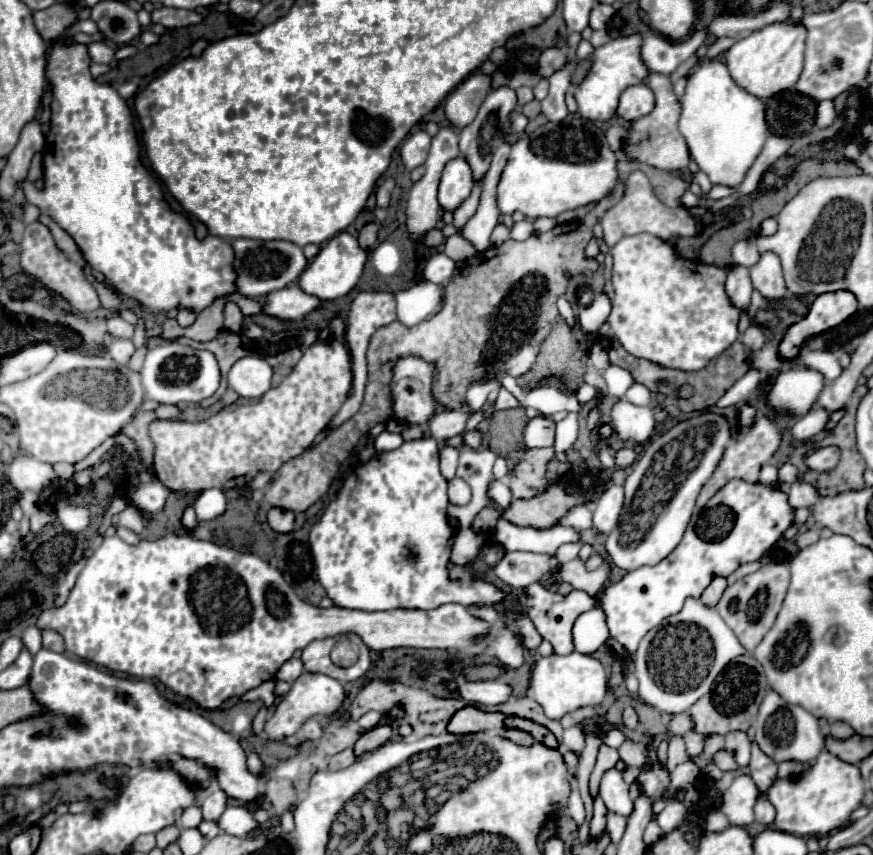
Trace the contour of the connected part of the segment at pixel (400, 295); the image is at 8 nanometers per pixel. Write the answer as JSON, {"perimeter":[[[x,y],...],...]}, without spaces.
{"perimeter":[[[417,282],[409,290],[395,292],[395,298],[399,302],[399,322],[405,326],[417,326],[427,314],[437,312],[441,294],[445,284],[431,284],[431,282]]]}

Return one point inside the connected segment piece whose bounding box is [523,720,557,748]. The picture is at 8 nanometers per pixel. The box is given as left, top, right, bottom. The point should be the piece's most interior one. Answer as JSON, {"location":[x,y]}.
{"location":[537,731]}

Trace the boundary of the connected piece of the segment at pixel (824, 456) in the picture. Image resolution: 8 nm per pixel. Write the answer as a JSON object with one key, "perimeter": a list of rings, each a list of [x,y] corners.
{"perimeter":[[[825,446],[823,450],[811,454],[805,462],[815,472],[831,472],[839,462],[839,448],[837,446]]]}

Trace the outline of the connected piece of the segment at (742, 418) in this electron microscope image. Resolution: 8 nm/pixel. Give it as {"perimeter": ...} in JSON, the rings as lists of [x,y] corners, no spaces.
{"perimeter":[[[743,404],[743,406],[741,406],[741,410],[739,410],[739,428],[753,424],[755,414],[757,414],[757,410],[755,410],[755,406],[753,406],[753,404]]]}

